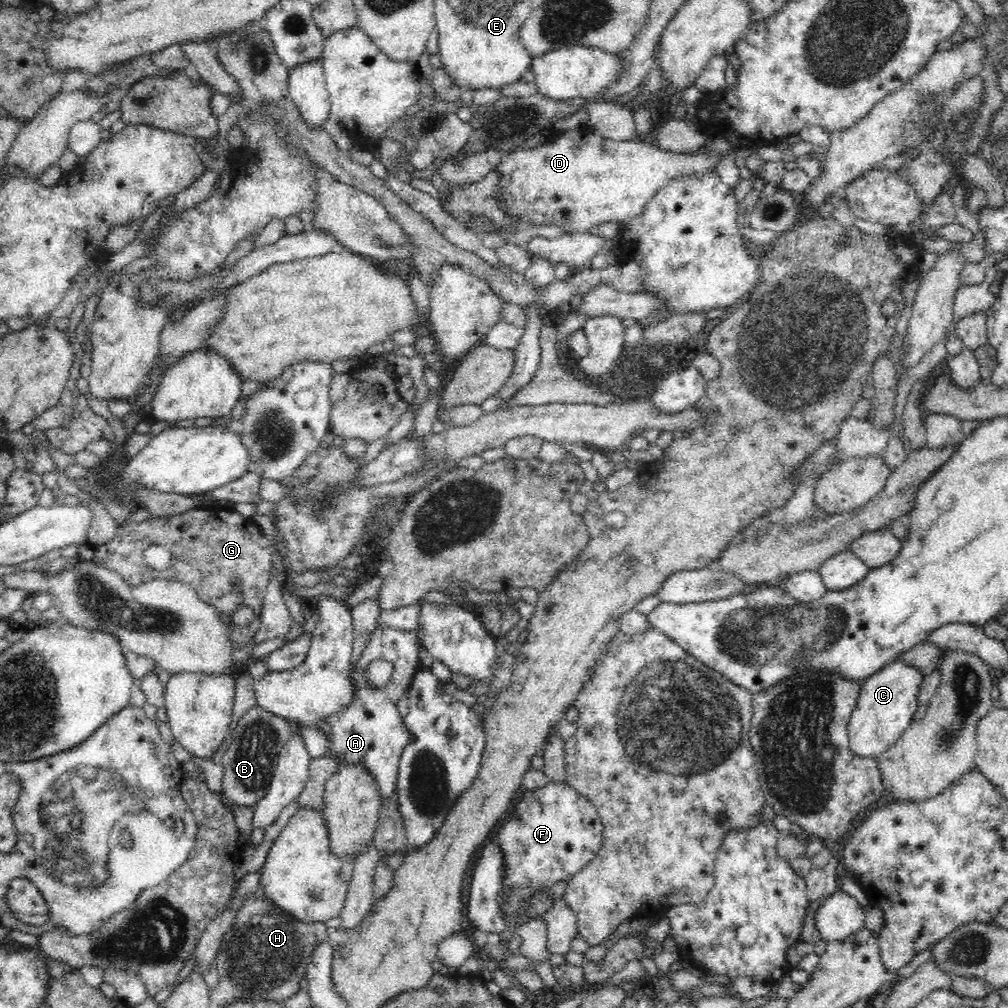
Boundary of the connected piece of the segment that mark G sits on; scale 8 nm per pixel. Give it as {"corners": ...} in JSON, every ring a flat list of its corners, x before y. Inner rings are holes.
{"corners":[[221,503,166,518,150,516,141,522,118,526,112,540,94,549,92,561,116,572,130,586,138,586,155,578,188,583,202,601,215,606,219,619,230,626,231,647,238,649,248,646,259,629,261,608,270,584,274,551,274,545,266,538,260,525],[160,543,170,550,173,559,170,569,164,571,150,568,142,554,148,546],[238,604,250,606,255,613,253,623,239,629,232,623,232,613]]}

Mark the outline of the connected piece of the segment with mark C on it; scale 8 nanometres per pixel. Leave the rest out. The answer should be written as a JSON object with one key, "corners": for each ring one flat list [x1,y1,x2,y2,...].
{"corners":[[895,660,867,678,861,686,857,704,852,710,848,735,850,751,860,757,876,757,888,750,912,725,914,712,918,708,920,684,924,675,916,666,908,665,902,660]]}

